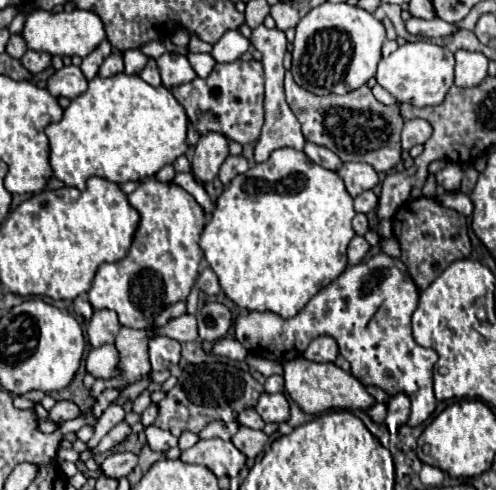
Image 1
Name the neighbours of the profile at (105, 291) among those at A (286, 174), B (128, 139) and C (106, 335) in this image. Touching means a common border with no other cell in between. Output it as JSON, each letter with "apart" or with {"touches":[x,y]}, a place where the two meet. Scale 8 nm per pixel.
{"A":{"touches":[199,238]},"B":{"touches":[147,176]},"C":{"touches":[114,310]}}

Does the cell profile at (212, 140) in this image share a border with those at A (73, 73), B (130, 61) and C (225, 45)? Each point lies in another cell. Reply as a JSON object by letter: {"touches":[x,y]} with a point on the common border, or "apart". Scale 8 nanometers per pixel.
{"A":"apart","B":"apart","C":"apart"}

